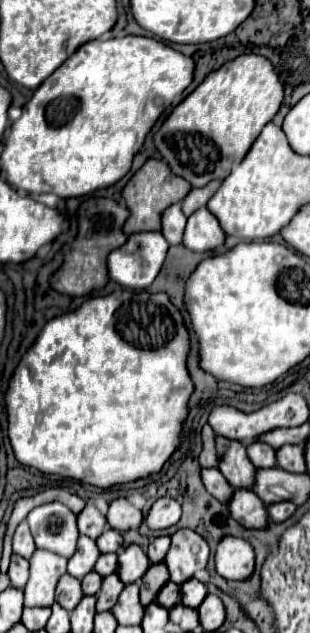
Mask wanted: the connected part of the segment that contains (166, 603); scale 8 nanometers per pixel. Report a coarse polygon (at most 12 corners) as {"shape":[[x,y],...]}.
{"shape":[[166,583],[156,599],[158,605],[172,609],[180,603],[180,585]]}

